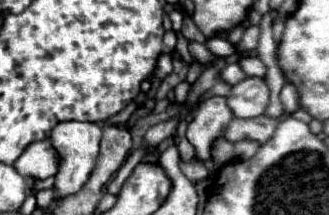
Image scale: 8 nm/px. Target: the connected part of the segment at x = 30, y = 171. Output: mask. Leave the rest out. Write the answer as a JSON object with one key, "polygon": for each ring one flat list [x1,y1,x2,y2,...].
{"polygon":[[50,139,30,143,18,157,18,173,34,179,52,177,58,171,58,157]]}

